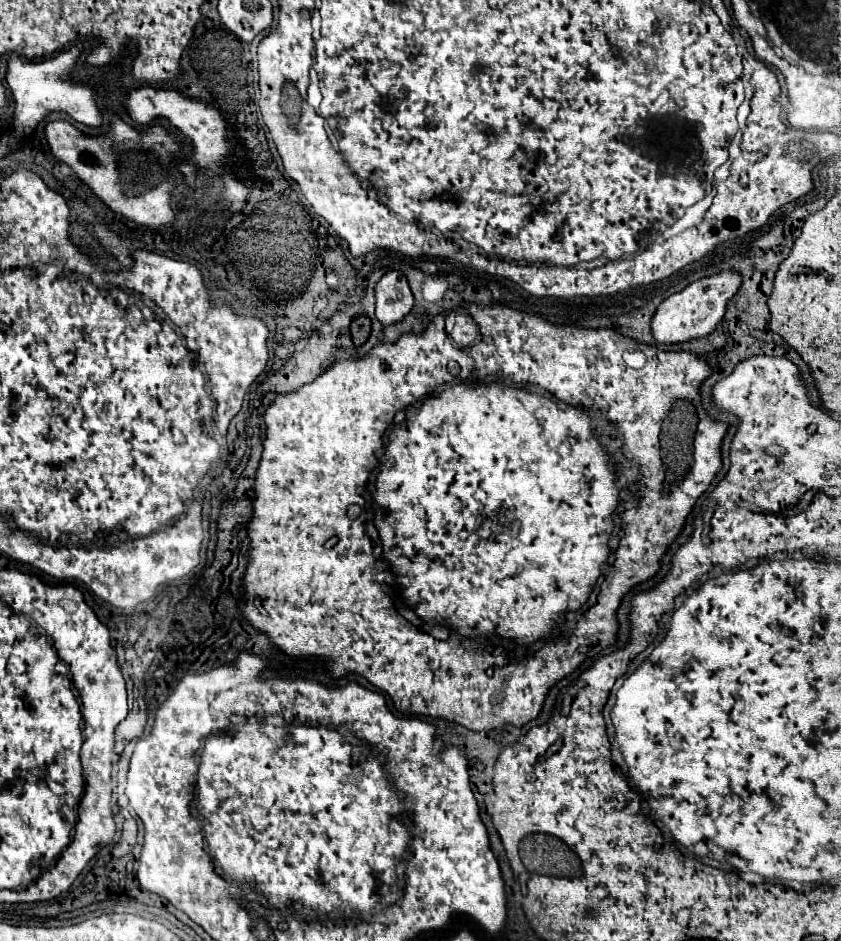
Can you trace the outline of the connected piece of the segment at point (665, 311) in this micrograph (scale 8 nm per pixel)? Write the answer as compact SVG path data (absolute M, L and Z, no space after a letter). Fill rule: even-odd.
M722 271L718 275L704 277L690 283L686 289L682 289L680 293L674 293L672 297L664 299L658 305L652 319L652 337L658 343L672 345L672 343L686 343L690 339L710 335L722 321L726 313L726 305L736 295L738 287L740 287L740 275L734 271Z

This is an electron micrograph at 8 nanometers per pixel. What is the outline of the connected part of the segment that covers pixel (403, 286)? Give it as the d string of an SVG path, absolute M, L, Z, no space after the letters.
M388 271L376 285L376 319L386 327L402 321L414 307L414 295L400 271Z

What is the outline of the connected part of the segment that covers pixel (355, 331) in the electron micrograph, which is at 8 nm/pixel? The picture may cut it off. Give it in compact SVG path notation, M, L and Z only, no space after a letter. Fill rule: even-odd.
M356 317L354 321L352 321L352 325L350 325L350 333L352 333L352 341L354 341L354 345L364 345L366 343L366 339L368 339L368 335L370 335L370 319L368 317Z

